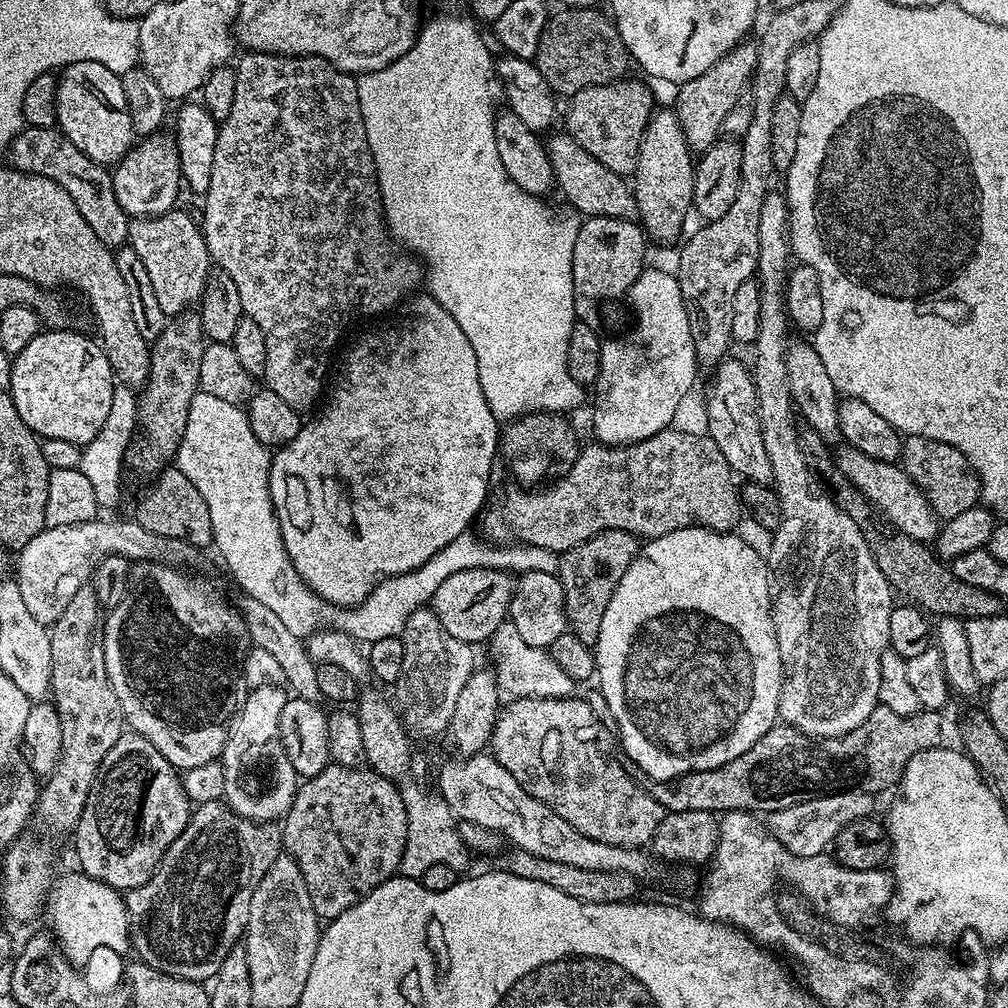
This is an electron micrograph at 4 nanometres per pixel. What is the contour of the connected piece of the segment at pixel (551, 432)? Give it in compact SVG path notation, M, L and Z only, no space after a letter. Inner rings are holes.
M540 411L520 416L503 425L498 448L502 456L508 459L508 468L521 480L517 480L521 485L536 486L541 482L555 482L574 466L582 444L576 441L575 430L564 418L554 412Z

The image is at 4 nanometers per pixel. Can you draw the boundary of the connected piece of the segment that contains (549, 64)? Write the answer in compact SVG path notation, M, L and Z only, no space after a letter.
M596 6L590 8L561 7L560 13L553 15L548 21L546 30L542 34L542 42L538 42L538 54L534 63L538 70L542 70L542 78L550 82L552 91L561 97L570 98L578 90L598 86L599 84L612 84L621 79L624 72L630 68L630 57L622 38L616 29L616 21L612 19L607 11L599 12Z

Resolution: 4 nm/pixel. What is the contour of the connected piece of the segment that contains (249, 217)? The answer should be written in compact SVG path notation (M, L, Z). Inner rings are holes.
M275 52L243 53L240 64L235 65L236 85L234 86L234 106L230 114L219 121L218 146L214 146L214 170L210 174L210 186L203 193L204 220L202 231L208 247L211 263L221 273L228 275L238 288L241 310L249 320L258 322L266 340L266 362L263 379L268 379L267 391L278 394L286 406L305 410L316 400L316 368L328 360L328 351L340 340L348 320L356 320L360 315L380 316L392 307L403 305L421 287L426 272L415 255L401 250L392 239L384 222L384 205L380 203L380 183L376 177L376 163L368 149L366 126L362 122L362 110L356 89L357 77L343 72L317 56L281 56Z

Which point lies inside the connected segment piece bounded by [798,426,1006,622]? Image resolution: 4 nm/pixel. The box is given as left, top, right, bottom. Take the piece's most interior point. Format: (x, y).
(913, 570)

